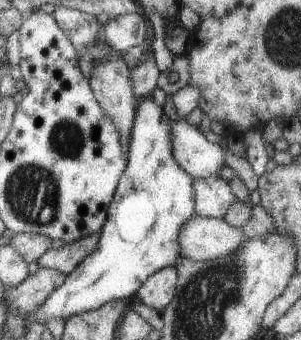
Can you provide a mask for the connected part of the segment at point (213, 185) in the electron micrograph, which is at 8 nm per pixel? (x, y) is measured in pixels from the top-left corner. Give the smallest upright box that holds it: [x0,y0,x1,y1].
[194,176,237,219]

